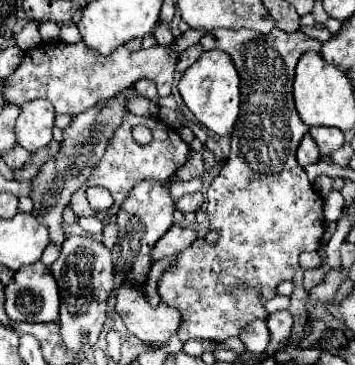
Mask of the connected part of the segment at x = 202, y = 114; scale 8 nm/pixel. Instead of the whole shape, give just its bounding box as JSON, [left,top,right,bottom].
[179,49,239,135]

